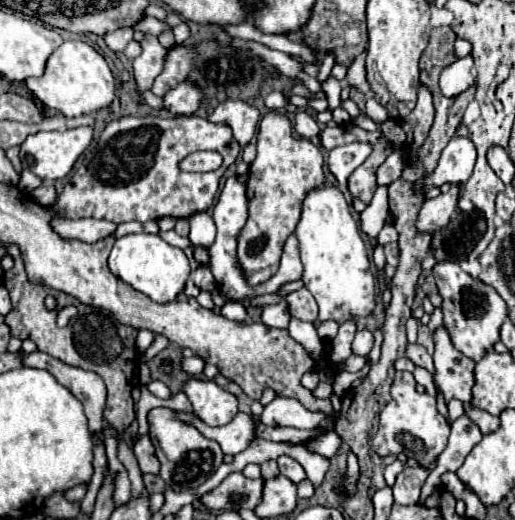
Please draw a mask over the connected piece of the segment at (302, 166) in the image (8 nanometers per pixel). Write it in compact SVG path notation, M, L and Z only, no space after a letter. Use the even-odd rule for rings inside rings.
M270 111L260 123L258 155L252 161L248 173L250 217L238 237L238 261L250 285L258 285L276 273L284 241L290 233L294 233L300 219L306 191L322 187L322 183L324 171L320 149L308 139L294 139L288 117Z

